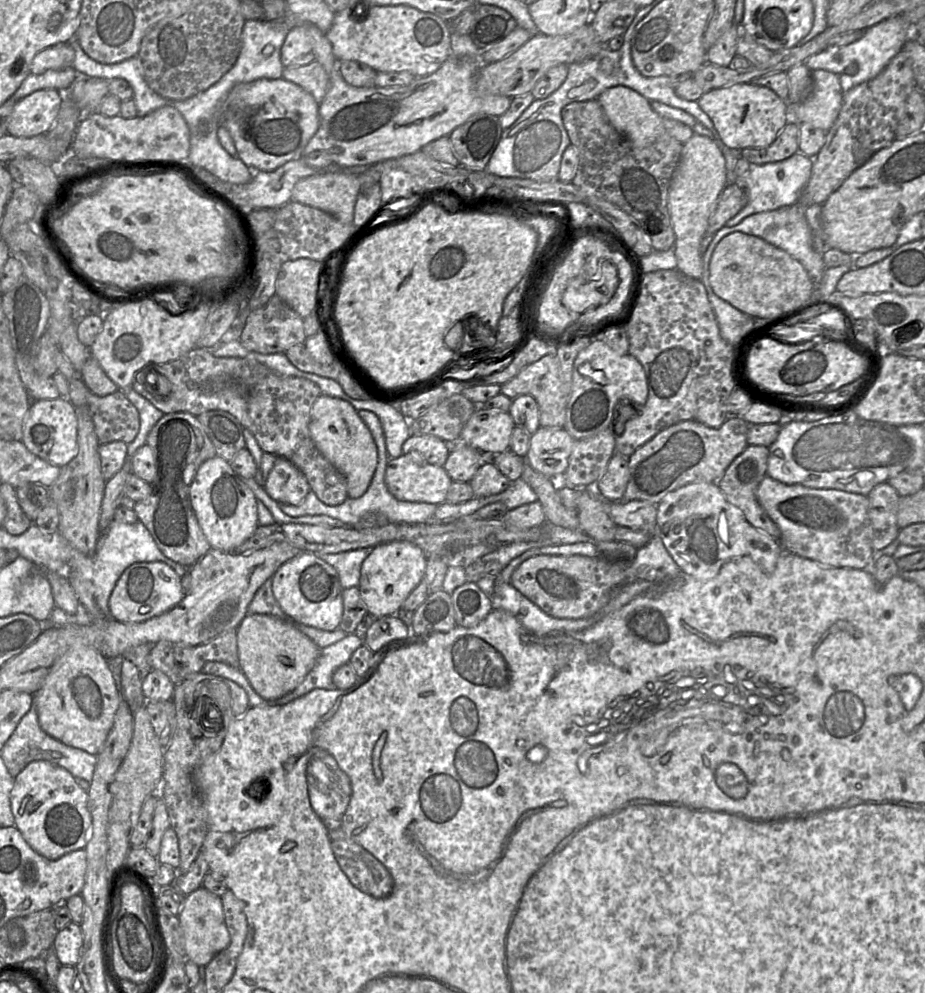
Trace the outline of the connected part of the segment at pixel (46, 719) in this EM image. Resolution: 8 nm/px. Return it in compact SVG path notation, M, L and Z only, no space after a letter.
M73 644L55 662L40 689L33 695L40 727L56 740L98 755L112 728L121 702L120 689L109 669L109 660L88 644Z

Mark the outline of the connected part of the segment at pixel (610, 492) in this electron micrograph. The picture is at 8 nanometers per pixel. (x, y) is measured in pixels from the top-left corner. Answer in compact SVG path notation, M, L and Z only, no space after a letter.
M614 454L596 485L599 495L607 502L622 501L629 479L628 458Z

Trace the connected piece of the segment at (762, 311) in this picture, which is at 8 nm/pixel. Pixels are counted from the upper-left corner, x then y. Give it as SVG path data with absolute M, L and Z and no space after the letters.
M740 232L726 236L716 246L710 261L709 283L719 298L754 319L776 317L819 297L818 286L798 260L759 237Z

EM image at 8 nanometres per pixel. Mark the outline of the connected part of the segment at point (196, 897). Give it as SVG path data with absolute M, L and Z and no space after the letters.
M202 886L185 896L178 914L185 941L186 958L204 968L219 952L228 947L230 935L227 930L221 897Z

